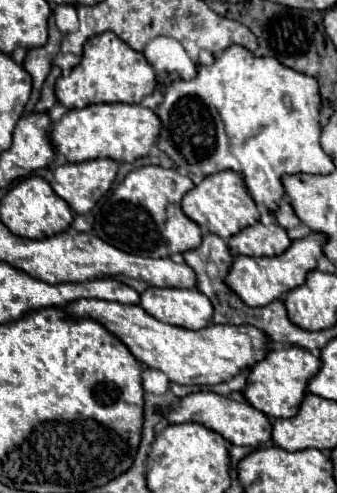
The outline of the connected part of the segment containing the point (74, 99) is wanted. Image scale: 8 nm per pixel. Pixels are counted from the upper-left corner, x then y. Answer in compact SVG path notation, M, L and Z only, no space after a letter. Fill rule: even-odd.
M105 31L85 41L81 63L67 77L57 79L55 93L67 109L83 109L93 103L141 103L143 97L153 93L155 85L155 71L145 55L131 49L115 33Z

